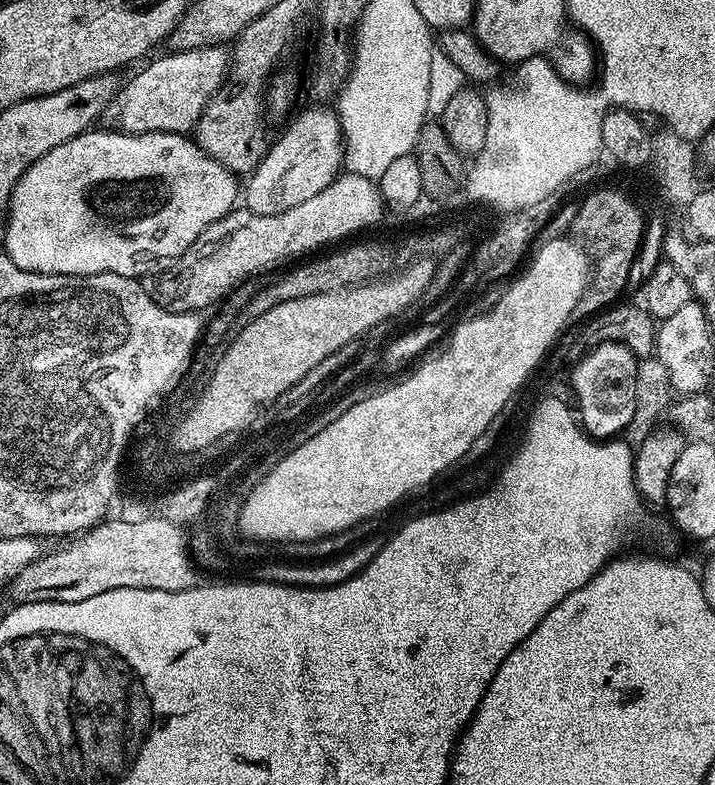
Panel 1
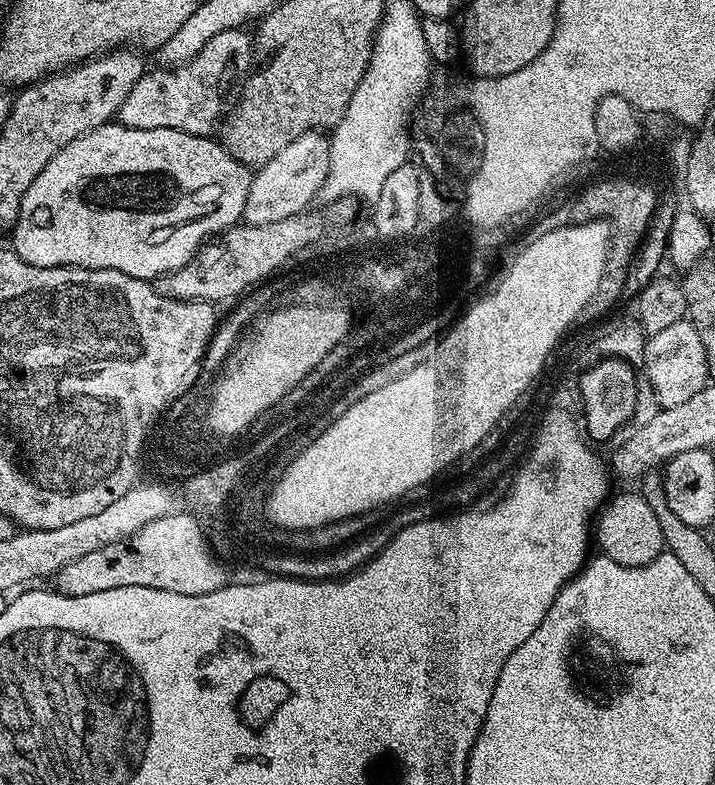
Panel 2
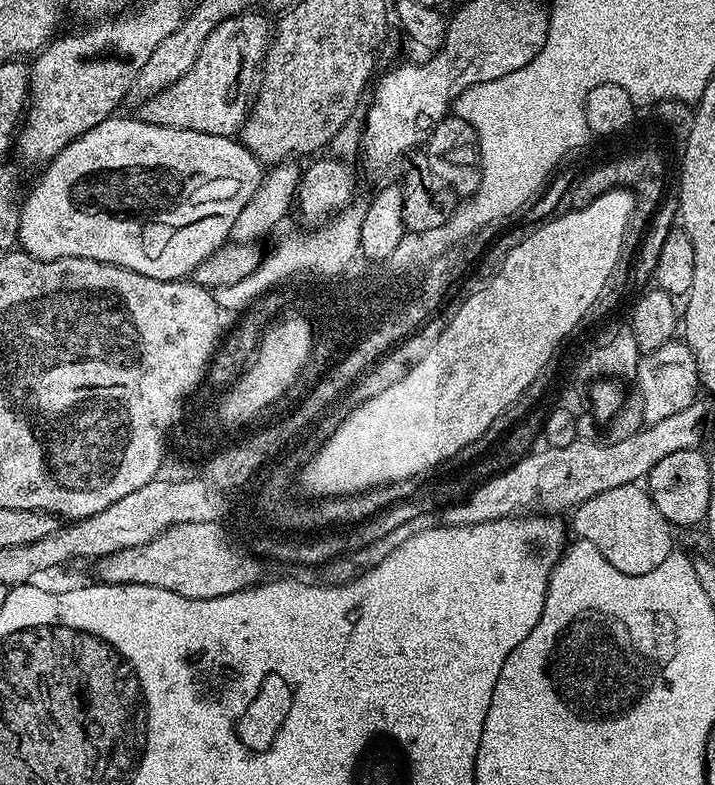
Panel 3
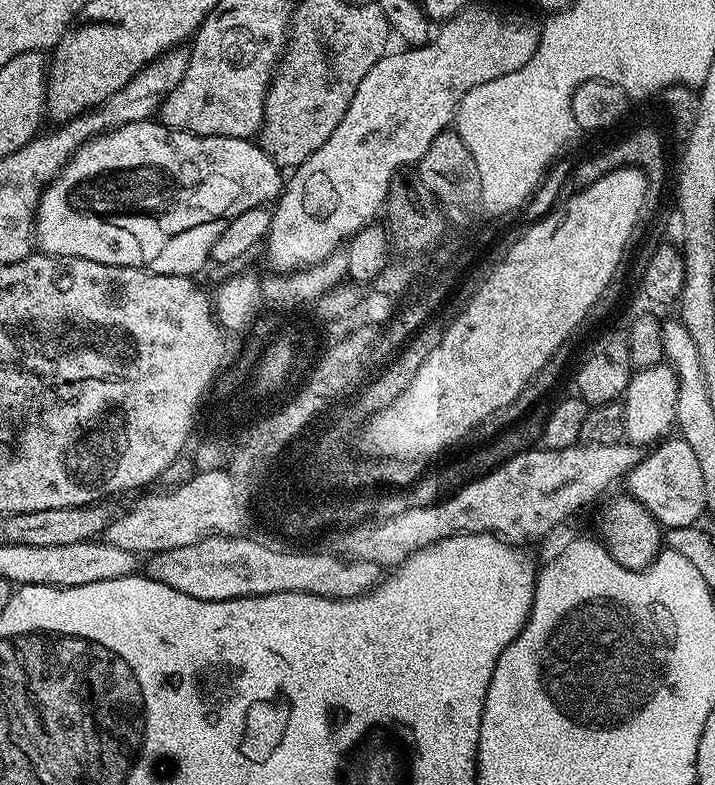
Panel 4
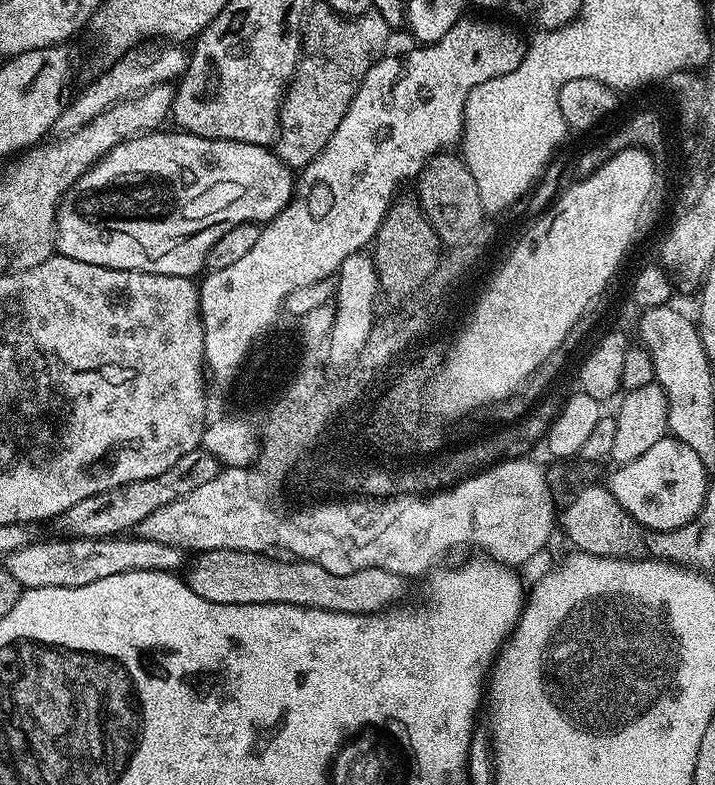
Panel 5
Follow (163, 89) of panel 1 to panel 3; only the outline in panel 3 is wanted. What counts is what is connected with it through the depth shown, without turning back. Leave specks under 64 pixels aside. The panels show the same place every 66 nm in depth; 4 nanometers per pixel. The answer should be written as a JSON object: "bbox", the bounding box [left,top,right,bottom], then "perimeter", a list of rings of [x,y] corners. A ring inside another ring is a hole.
{"bbox":[139,10,270,137],"perimeter":[[[253,10],[222,21],[203,43],[198,62],[194,62],[194,66],[186,70],[186,74],[182,74],[178,82],[139,105],[139,119],[154,126],[170,126],[178,130],[198,130],[206,134],[235,137],[252,110],[252,102],[256,99],[258,81],[262,75],[262,65],[270,48],[270,20],[268,24],[264,16],[267,15]]]}

